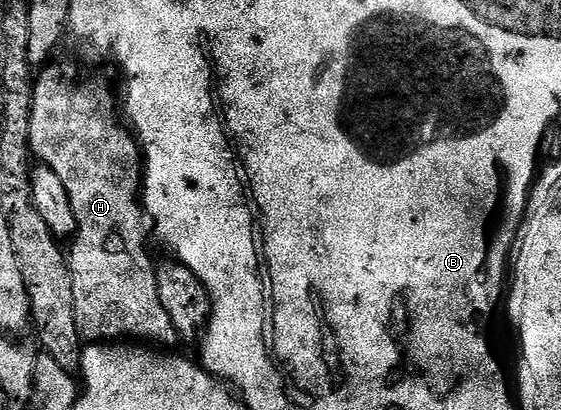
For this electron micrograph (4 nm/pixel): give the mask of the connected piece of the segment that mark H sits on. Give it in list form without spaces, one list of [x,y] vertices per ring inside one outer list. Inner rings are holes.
[[[43,66],[42,76],[34,79],[30,154],[41,166],[52,169],[52,173],[64,181],[64,189],[68,189],[72,209],[76,213],[78,229],[68,258],[70,270],[74,272],[72,293],[76,297],[78,333],[90,343],[149,341],[151,344],[159,343],[154,345],[162,349],[173,348],[170,346],[177,344],[179,337],[164,305],[160,305],[156,263],[150,260],[150,251],[146,248],[148,220],[140,202],[144,174],[142,149],[131,128],[120,118],[119,108],[118,111],[114,108],[114,95],[108,84],[98,79],[74,79],[72,72],[54,66]]]

